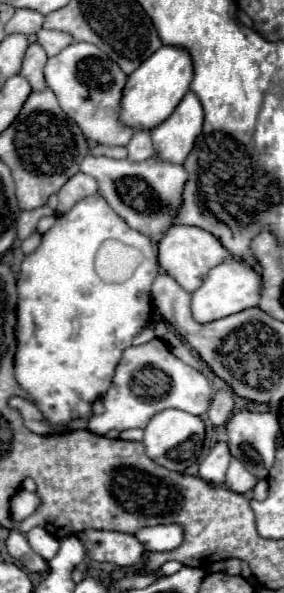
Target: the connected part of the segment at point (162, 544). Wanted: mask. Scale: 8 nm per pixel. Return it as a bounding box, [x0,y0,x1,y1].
[136,524,182,552]

